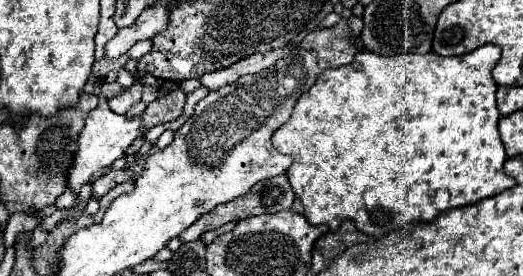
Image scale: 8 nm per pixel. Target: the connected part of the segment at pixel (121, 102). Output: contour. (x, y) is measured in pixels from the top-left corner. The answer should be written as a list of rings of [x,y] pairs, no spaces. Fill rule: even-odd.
[[[134,83],[134,85],[128,87],[128,89],[132,89],[132,91],[126,91],[124,95],[114,97],[114,99],[108,101],[110,107],[112,107],[112,111],[118,113],[118,115],[124,115],[124,113],[126,113],[134,103],[138,103],[140,97],[142,97],[142,85],[140,85],[140,83]]]

